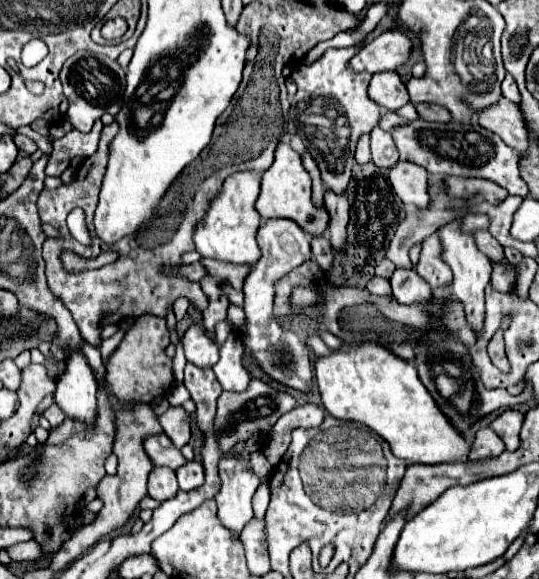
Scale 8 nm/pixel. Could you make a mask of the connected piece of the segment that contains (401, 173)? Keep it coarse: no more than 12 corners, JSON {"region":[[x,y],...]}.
{"region":[[412,162],[390,168],[404,204],[428,208],[428,172]]}

